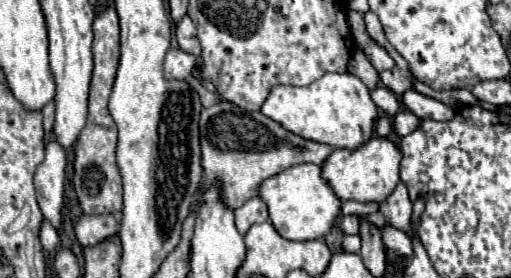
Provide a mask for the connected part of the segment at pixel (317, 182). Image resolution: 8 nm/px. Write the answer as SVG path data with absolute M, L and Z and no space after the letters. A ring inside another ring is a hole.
M298 164L268 178L260 186L260 198L268 204L270 222L278 234L288 240L324 238L330 232L332 224L342 218L342 200L322 178L322 168L316 164Z

